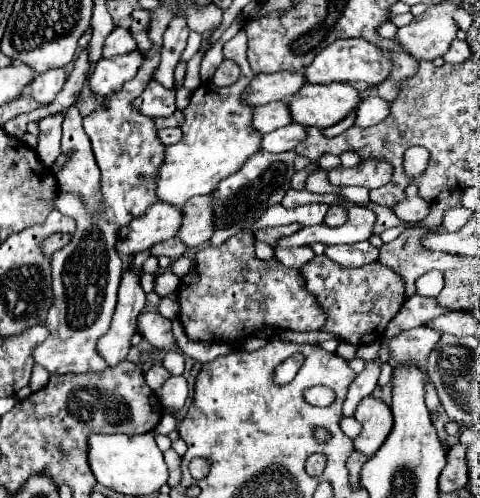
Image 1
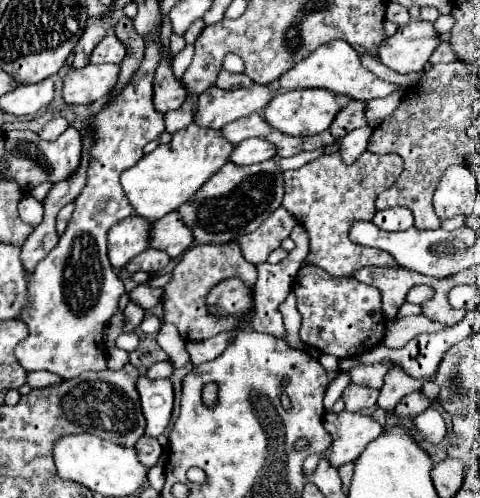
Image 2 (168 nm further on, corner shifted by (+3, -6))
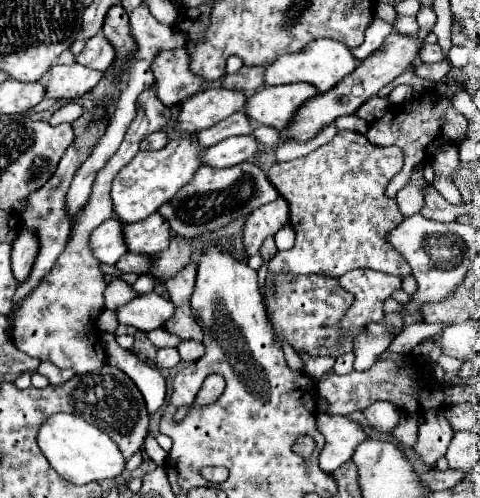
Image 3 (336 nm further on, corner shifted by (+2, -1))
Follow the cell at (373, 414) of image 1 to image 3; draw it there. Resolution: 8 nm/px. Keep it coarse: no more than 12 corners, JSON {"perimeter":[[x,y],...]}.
{"perimeter":[[317,416],[319,468],[345,464],[365,432],[345,416]]}

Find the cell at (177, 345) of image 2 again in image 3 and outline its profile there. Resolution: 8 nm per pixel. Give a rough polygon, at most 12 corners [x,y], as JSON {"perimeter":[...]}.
{"perimeter":[[161,328],[147,332],[157,348],[177,346],[177,336]]}

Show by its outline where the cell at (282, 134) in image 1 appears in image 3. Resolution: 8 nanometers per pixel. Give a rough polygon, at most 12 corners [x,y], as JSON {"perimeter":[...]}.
{"perimeter":[[253,136],[217,142],[201,152],[205,166],[227,168],[251,160],[259,144]]}

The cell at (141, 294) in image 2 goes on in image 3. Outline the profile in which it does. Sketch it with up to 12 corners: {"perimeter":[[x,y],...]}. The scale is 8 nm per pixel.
{"perimeter":[[113,278],[105,288],[105,308],[117,310],[137,294]]}

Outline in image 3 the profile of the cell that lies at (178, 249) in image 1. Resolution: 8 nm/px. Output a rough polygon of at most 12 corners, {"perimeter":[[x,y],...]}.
{"perimeter":[[123,254],[115,268],[119,272],[143,274],[149,256]]}

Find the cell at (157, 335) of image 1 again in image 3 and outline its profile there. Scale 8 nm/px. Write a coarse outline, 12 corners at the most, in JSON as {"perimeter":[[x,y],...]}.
{"perimeter":[[135,296],[117,312],[119,324],[149,332],[173,316],[171,300]]}

